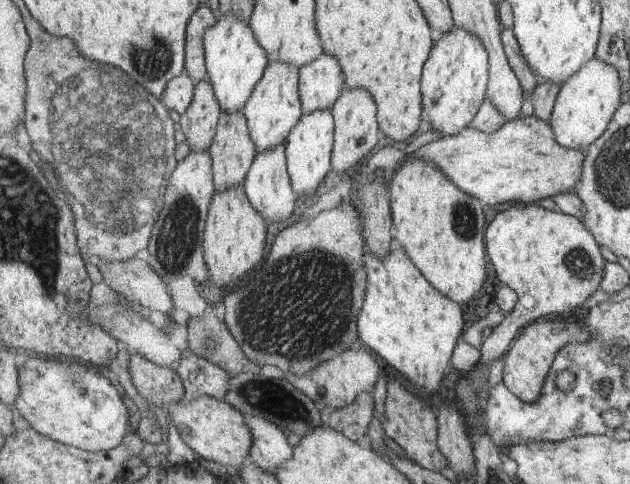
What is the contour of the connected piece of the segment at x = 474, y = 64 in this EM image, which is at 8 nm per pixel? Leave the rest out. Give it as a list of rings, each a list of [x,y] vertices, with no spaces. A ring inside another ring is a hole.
[[[457,26],[434,42],[422,75],[426,119],[443,136],[454,136],[473,123],[486,101],[490,85],[490,52],[483,40],[466,27]]]

